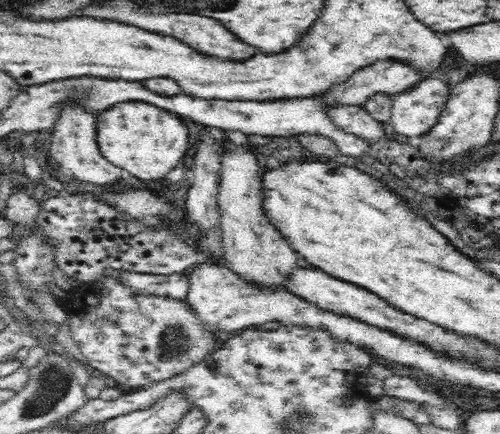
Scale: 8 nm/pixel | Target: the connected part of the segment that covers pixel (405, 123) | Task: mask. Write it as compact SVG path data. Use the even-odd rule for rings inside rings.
M428 77L391 96L390 111L394 131L418 139L434 125L438 113L442 113L448 93L450 91L444 81Z

